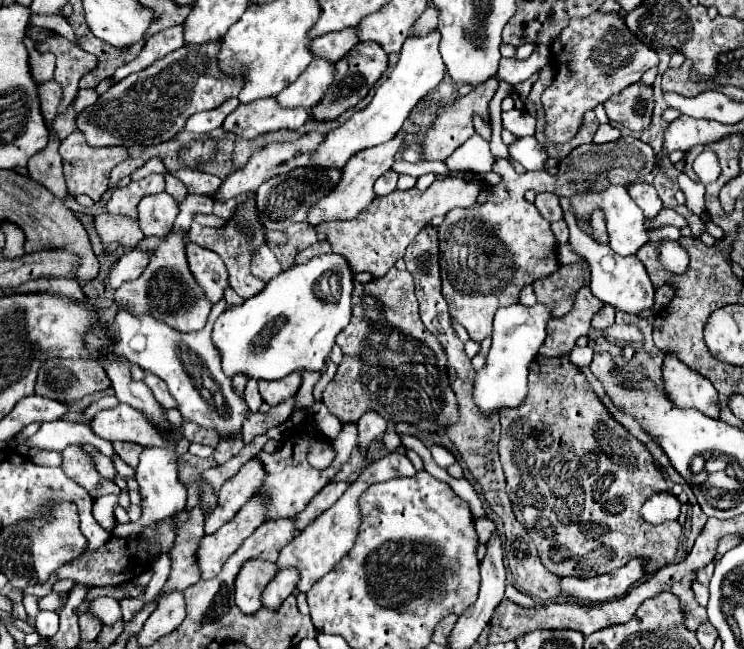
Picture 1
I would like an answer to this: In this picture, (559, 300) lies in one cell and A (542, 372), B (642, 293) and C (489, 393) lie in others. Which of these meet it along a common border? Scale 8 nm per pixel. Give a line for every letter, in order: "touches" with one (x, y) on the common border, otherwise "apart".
A: apart
B: touches (589, 269)
C: touches (550, 307)

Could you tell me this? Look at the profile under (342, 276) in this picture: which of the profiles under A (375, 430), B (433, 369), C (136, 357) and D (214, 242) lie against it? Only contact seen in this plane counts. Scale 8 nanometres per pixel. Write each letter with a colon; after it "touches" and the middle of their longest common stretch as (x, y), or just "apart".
A: apart
B: touches (351, 313)
C: touches (216, 347)
D: touches (256, 293)

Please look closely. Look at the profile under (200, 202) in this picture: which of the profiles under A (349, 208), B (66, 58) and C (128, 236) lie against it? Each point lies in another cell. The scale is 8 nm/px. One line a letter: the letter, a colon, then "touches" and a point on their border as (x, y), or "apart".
A: apart
B: apart
C: apart

